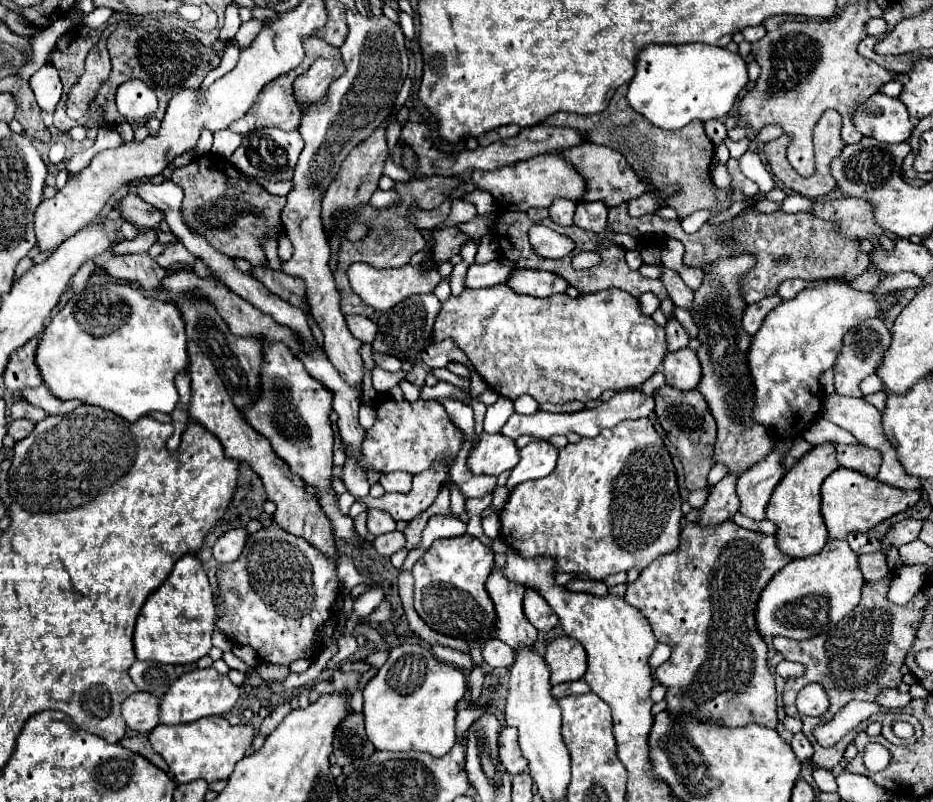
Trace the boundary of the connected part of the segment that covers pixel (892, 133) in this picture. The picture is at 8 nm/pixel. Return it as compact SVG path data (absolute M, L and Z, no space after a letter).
M876 93L864 101L856 109L854 123L862 135L884 143L904 143L914 129L914 123L910 121L910 115L902 101L892 99L884 93Z

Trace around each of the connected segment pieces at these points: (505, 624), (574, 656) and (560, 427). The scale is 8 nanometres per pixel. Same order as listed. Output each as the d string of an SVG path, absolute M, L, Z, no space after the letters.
M498 569L488 577L486 591L496 609L496 629L492 631L492 635L510 645L514 651L522 645L532 647L538 631L532 629L522 611L524 587L508 581L502 569Z
M568 635L556 637L546 647L544 661L550 667L552 685L576 681L586 671L586 651L574 637Z
M630 389L618 391L610 401L600 403L596 409L584 409L580 413L546 413L546 411L538 411L534 415L512 413L512 417L500 429L500 433L512 441L516 441L520 435L532 435L536 439L550 439L552 435L568 435L568 433L578 433L580 437L596 437L602 429L614 427L624 419L648 417L652 411L654 411L654 395L642 395L638 389Z

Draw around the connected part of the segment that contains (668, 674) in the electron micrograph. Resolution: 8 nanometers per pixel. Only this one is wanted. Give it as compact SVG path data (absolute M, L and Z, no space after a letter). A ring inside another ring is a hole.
M724 521L716 527L688 523L682 529L678 549L658 557L638 575L634 583L626 585L626 603L648 619L660 643L668 643L672 647L670 661L656 669L658 683L668 689L668 713L684 713L700 721L718 721L728 727L742 727L748 723L776 727L778 715L774 677L766 665L768 649L756 631L754 611L760 591L768 585L774 573L790 561L792 557L778 549L774 535L766 537L762 533L748 531L732 521Z

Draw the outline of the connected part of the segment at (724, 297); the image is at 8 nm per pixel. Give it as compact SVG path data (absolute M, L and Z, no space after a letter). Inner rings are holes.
M740 255L730 259L720 259L708 267L704 275L704 283L698 291L694 291L694 311L692 317L698 323L698 339L702 347L698 351L698 359L702 361L702 381L698 391L704 395L716 425L716 445L714 445L714 463L724 463L728 467L728 475L742 475L748 467L760 463L772 451L770 433L752 421L752 381L748 379L746 351L750 347L750 335L742 331L740 317L746 307L738 279L752 269L754 257Z

